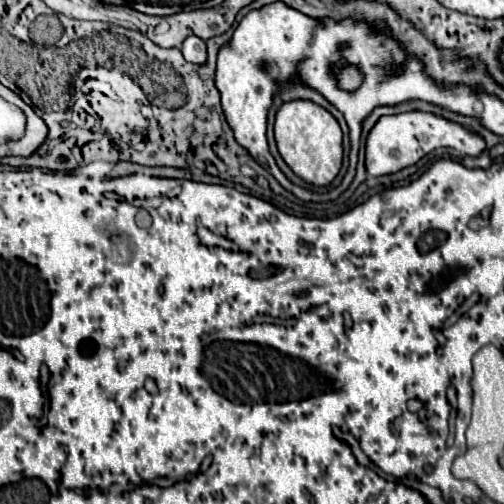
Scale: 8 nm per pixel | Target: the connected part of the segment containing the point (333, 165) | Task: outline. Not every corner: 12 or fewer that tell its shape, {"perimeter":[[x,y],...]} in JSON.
{"perimeter":[[312,101],[284,103],[278,151],[312,185],[342,167],[338,121]]}

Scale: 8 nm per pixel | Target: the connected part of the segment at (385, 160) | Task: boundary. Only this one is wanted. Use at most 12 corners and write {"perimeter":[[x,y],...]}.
{"perimeter":[[428,111],[384,115],[366,171],[396,173],[438,147],[480,155],[484,139]]}

